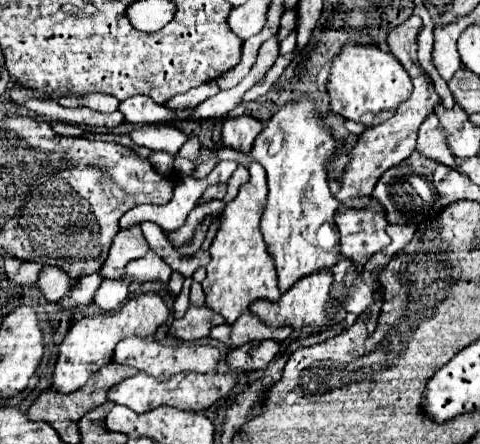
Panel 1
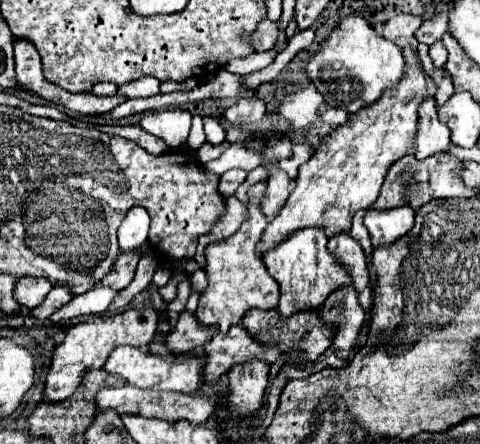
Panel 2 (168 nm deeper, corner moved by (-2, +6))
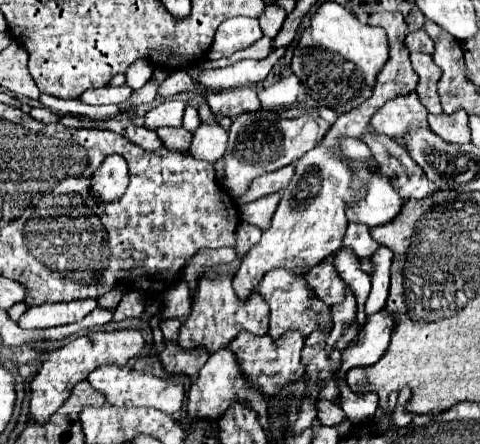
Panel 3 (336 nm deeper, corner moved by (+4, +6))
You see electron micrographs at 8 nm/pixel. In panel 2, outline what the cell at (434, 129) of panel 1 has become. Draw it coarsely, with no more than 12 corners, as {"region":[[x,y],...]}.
{"region":[[433,98],[417,110],[415,158],[445,152],[449,128],[439,122]]}

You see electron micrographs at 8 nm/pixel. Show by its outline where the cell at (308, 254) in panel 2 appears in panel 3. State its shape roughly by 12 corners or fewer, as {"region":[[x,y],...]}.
{"region":[[273,268],[259,290],[271,338],[331,330],[331,308],[305,274]]}

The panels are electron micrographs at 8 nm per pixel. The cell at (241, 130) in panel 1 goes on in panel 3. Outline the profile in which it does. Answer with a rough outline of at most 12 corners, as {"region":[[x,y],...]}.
{"region":[[253,88],[207,94],[215,116],[237,118],[261,108]]}

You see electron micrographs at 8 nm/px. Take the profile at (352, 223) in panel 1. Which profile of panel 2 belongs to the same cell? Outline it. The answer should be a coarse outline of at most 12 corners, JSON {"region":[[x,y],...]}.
{"region":[[349,234],[329,240],[327,248],[349,272],[353,288],[369,284],[367,258]]}

